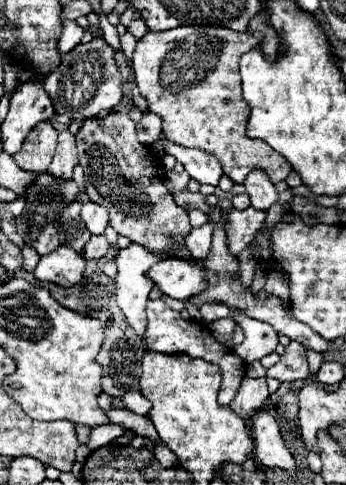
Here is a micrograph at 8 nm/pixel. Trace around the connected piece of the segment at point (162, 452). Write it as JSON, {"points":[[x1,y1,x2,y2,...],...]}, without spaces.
{"points":[[160,441,154,446,154,457,164,465,164,467,178,467,178,459,176,455,170,451,167,445]]}

